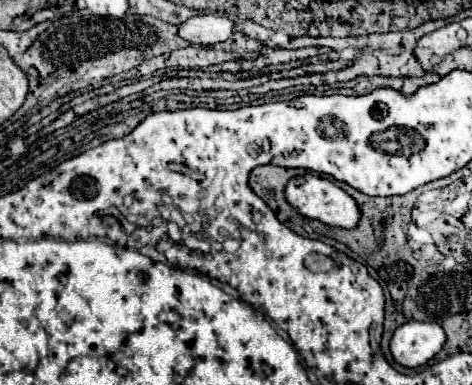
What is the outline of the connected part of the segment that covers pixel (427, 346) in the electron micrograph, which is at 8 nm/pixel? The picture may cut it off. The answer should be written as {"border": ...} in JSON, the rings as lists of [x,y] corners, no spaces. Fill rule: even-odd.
{"border":[[[408,321],[400,325],[390,341],[396,363],[404,367],[420,367],[430,361],[446,343],[446,333],[438,323]]]}

